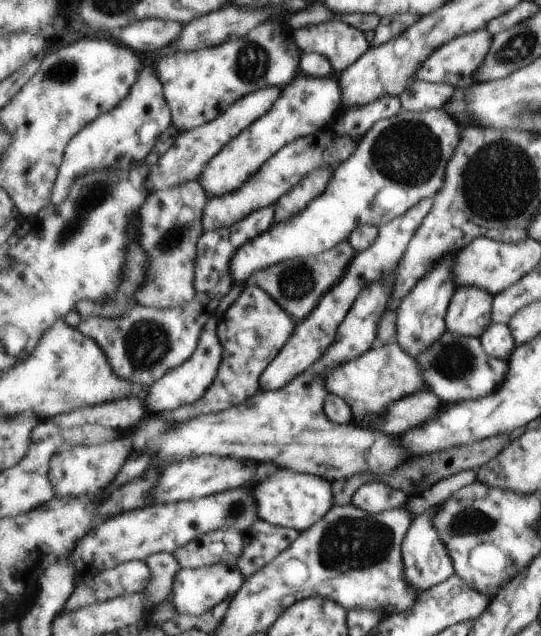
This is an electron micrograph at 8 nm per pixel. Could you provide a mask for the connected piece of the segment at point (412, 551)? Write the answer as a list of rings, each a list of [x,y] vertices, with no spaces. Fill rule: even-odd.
[[[428,509],[428,513],[414,519],[413,526],[410,527],[403,543],[405,578],[412,591],[432,590],[434,586],[440,585],[455,574],[453,559],[446,544],[440,539],[440,534],[433,524],[432,517],[434,517],[434,511]]]

